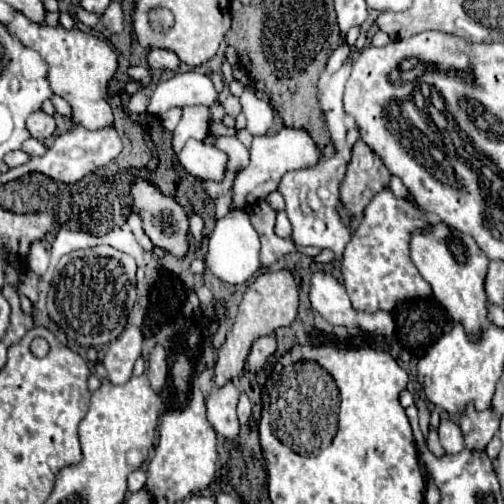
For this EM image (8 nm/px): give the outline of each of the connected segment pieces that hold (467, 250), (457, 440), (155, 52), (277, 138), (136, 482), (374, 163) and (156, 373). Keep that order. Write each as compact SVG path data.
M445 222L429 224L429 228L415 230L409 242L411 260L421 272L421 276L431 284L433 296L445 306L449 316L455 322L461 322L469 334L477 334L481 326L487 322L487 302L485 302L485 270L487 256L477 246L477 242L469 234L461 234L459 230L447 226Z
M441 418L441 424L439 424L437 432L439 432L439 440L441 440L447 454L457 454L457 450L461 450L463 434L451 418Z
M151 48L149 54L147 54L147 64L153 68L153 70L175 70L181 62L179 58L169 52L169 50L163 50L163 48Z
M283 126L275 136L257 136L253 138L251 146L251 162L245 170L241 170L235 176L233 182L233 206L231 208L247 208L249 202L261 200L261 196L267 196L271 190L277 190L281 178L285 172L301 170L301 168L313 168L321 162L321 150L311 138L311 134L303 128L287 128Z
M135 470L133 474L129 474L129 492L139 492L147 482L147 474L145 470Z
M357 140L341 186L341 200L345 202L345 214L353 210L355 220L359 220L371 198L379 194L383 188L387 188L389 178L391 174L385 168L383 160L363 140Z
M155 346L151 350L151 360L149 360L147 376L149 376L151 388L155 392L161 392L165 388L167 376L169 376L169 368L167 368L167 354L165 354L163 346Z

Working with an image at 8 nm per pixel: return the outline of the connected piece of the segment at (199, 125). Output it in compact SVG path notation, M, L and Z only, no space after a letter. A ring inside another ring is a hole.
M183 106L181 120L173 132L173 150L179 152L189 138L205 140L209 136L211 114L207 106Z

